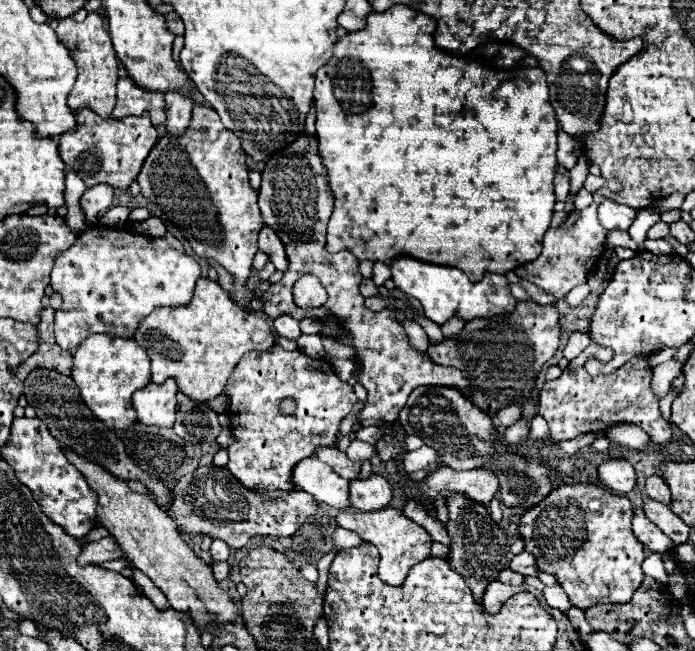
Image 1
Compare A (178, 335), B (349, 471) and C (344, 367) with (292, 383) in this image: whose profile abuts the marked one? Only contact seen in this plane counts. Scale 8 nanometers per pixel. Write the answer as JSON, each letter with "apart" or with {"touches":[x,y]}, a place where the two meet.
{"A":{"touches":[239,361]},"B":{"touches":[321,446]},"C":{"touches":[336,372]}}

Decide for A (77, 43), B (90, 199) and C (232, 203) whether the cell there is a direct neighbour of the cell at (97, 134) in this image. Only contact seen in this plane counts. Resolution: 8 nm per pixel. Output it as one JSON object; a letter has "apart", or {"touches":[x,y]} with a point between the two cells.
{"A":{"touches":[94,111]},"B":{"touches":[104,183]},"C":{"touches":[146,158]}}

